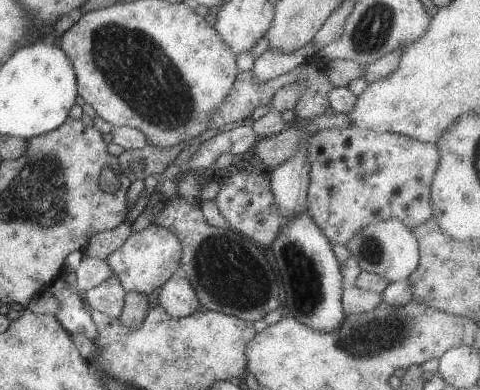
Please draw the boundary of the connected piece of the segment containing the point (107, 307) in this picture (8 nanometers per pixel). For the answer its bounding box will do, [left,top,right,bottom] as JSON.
[81,273,124,318]

